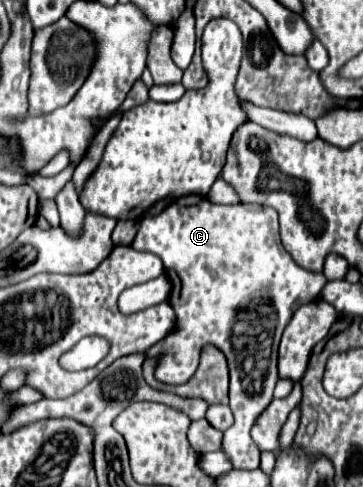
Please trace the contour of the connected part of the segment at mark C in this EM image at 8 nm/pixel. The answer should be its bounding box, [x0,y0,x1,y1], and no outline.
[131,195,327,469]

